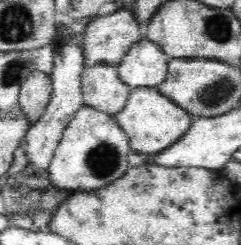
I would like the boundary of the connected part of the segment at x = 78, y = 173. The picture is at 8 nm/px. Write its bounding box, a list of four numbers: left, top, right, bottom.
[50,106,129,193]

